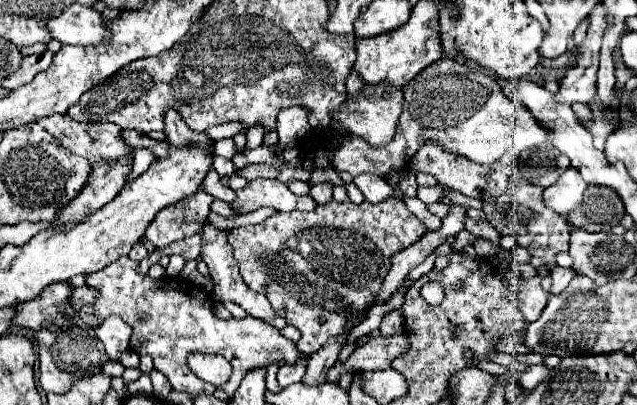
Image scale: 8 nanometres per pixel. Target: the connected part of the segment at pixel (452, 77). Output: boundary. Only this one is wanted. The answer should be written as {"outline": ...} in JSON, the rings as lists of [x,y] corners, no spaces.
{"outline":[[[442,57],[436,63],[428,65],[422,73],[418,73],[418,77],[414,77],[410,81],[410,85],[406,85],[404,89],[404,111],[398,119],[398,129],[394,139],[384,145],[384,147],[372,147],[368,145],[364,139],[358,139],[356,135],[348,135],[340,147],[336,147],[336,153],[332,157],[332,167],[336,171],[348,171],[350,175],[362,175],[362,173],[372,173],[378,177],[386,177],[390,171],[394,169],[402,169],[408,165],[410,157],[428,141],[428,139],[438,139],[446,149],[450,149],[452,153],[458,153],[462,157],[468,157],[472,161],[478,163],[496,163],[504,153],[510,153],[514,157],[520,157],[522,151],[546,143],[550,139],[550,129],[546,129],[524,105],[516,103],[514,99],[510,99],[504,89],[498,85],[498,81],[470,71],[470,67],[466,67],[462,61],[456,59],[448,59]]]}

